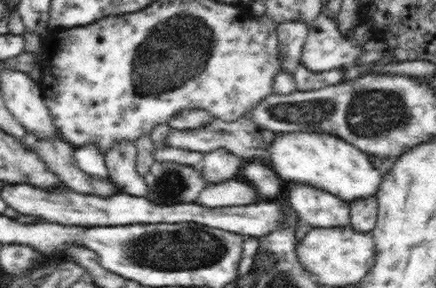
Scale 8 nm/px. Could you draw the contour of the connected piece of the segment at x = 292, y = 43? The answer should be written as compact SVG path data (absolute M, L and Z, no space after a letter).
M283 22L278 24L279 53L283 72L292 74L300 64L303 45L307 39L310 24L307 22Z

